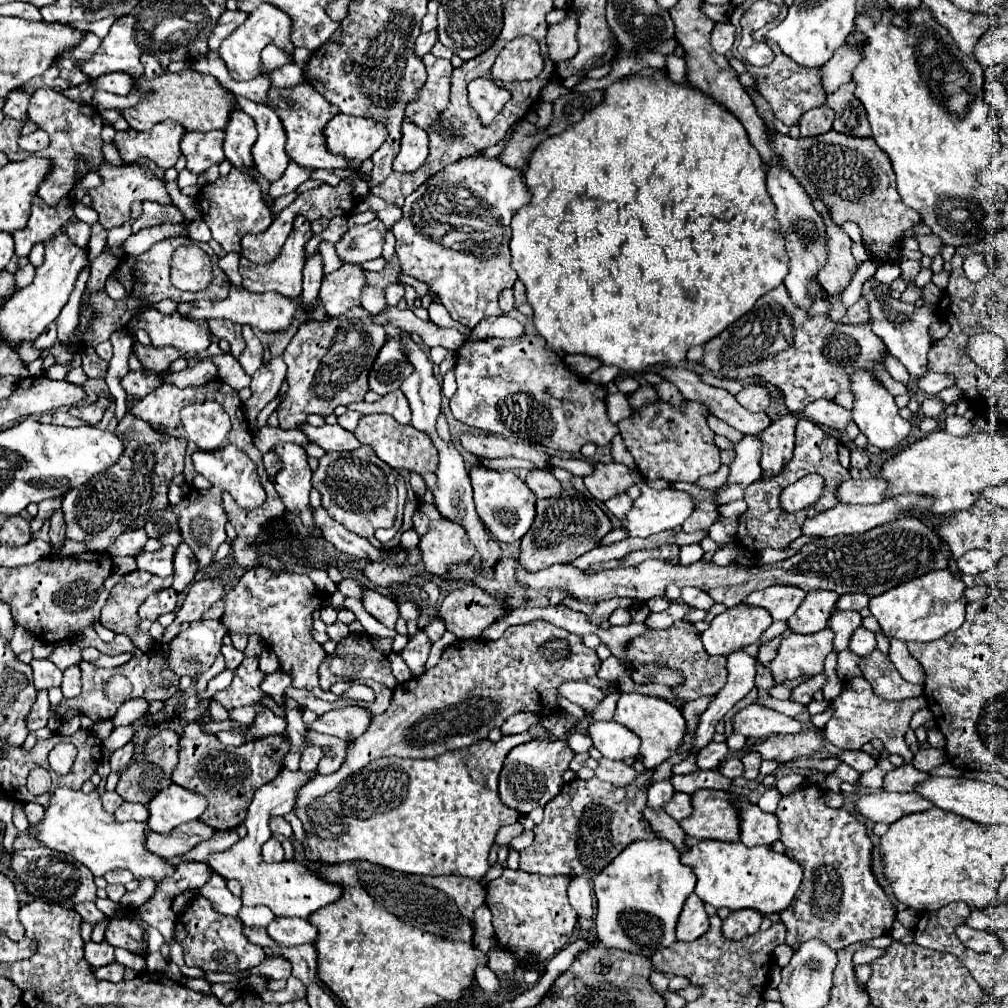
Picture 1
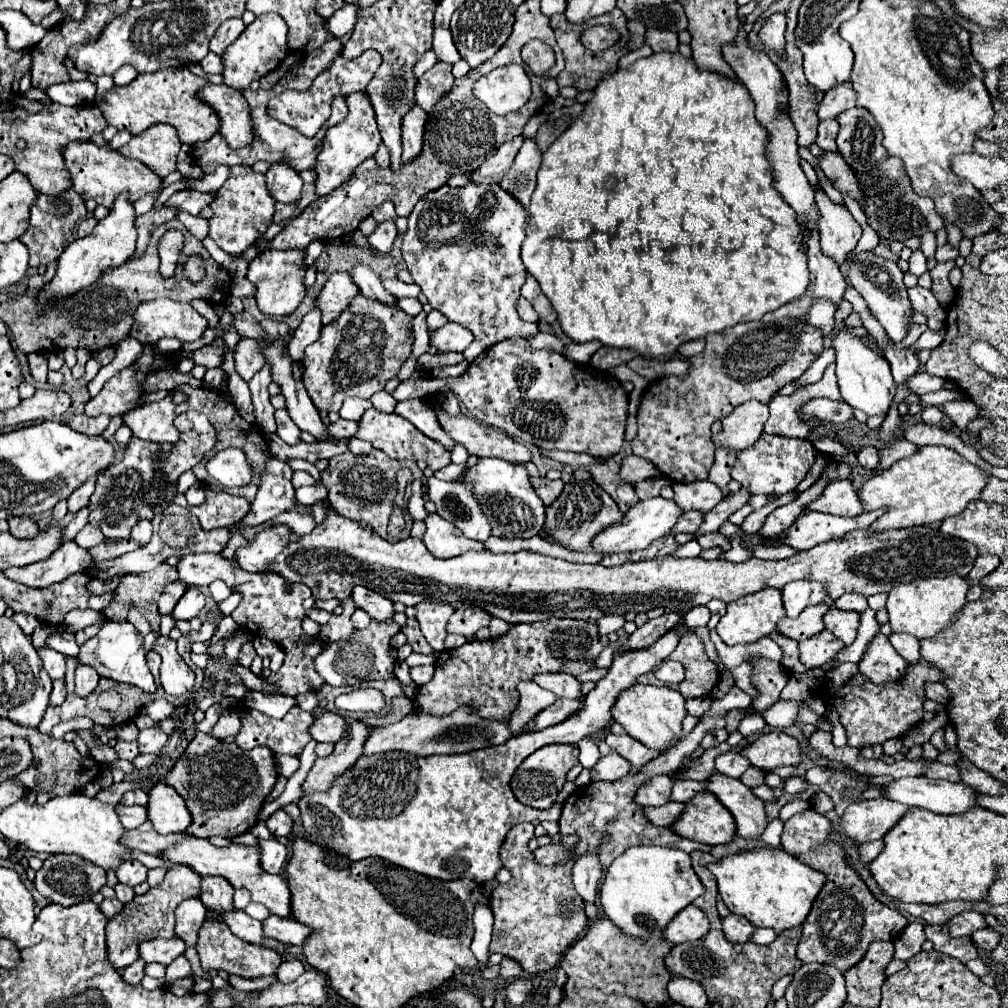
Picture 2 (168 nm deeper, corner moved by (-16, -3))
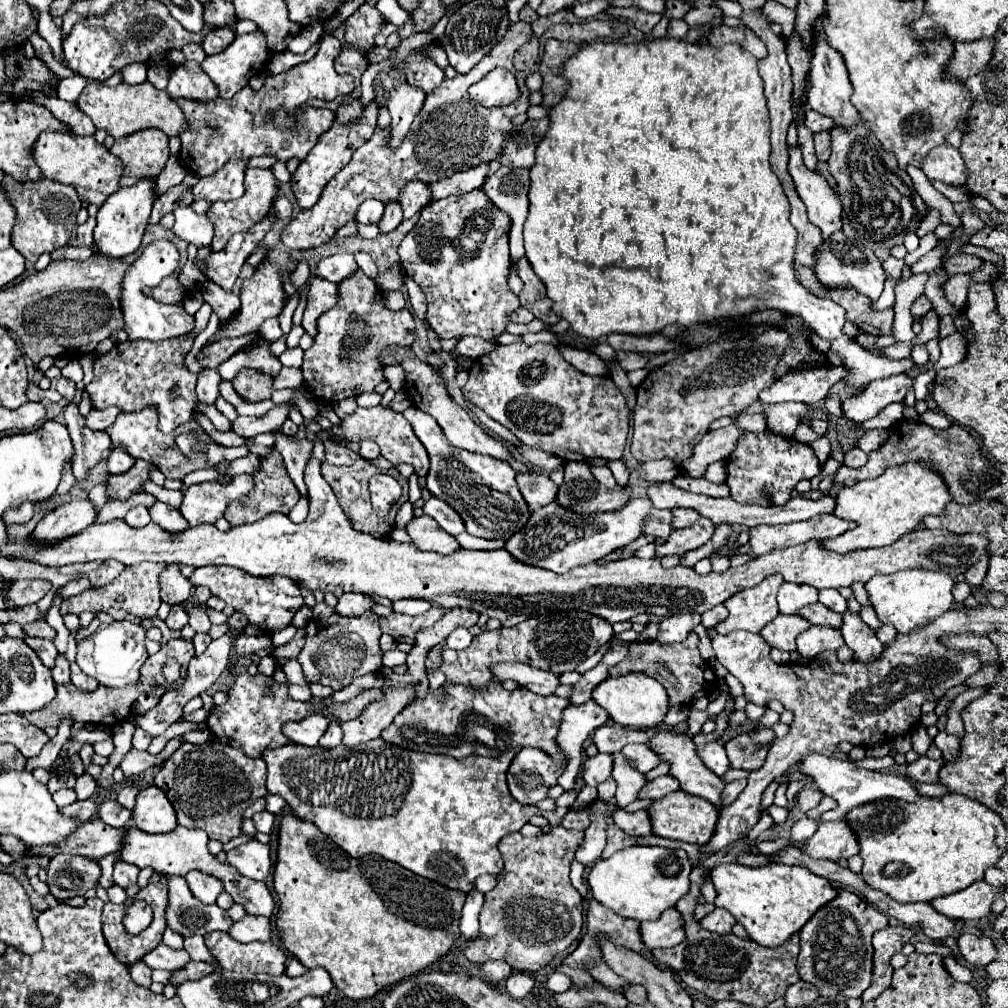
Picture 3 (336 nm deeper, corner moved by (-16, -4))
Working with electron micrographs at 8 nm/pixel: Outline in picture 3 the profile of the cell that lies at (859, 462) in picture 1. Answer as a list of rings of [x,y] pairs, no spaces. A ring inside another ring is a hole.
[[[854,447],[854,449],[850,449],[850,451],[844,455],[844,465],[846,465],[846,467],[862,467],[862,465],[866,463],[866,459],[868,459],[868,455],[866,455],[862,449]]]

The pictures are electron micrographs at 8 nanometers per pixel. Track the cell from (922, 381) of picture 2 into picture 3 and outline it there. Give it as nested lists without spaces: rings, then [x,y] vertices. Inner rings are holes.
[[[906,373],[872,381],[860,393],[842,401],[842,413],[850,421],[856,421],[856,423],[866,421],[886,405],[894,401],[902,401],[906,397],[906,391],[912,389],[912,383],[914,379],[908,377]]]

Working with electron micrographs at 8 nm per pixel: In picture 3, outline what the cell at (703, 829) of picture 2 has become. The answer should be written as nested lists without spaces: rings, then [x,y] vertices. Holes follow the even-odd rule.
[[[674,791],[662,799],[656,799],[650,807],[648,813],[652,813],[652,833],[664,839],[676,839],[684,843],[694,843],[694,845],[706,845],[714,833],[716,819],[718,819],[718,807],[712,805],[710,801],[704,801],[702,797],[688,795],[684,791]]]

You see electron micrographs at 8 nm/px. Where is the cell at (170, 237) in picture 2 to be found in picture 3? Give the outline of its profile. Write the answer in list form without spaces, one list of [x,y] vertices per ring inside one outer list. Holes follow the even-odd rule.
[[[160,239],[146,245],[142,255],[130,265],[128,273],[122,281],[122,295],[120,295],[120,311],[124,313],[124,331],[128,333],[128,339],[148,339],[148,341],[164,341],[172,337],[186,335],[194,329],[194,317],[184,311],[180,303],[176,305],[164,305],[154,301],[152,297],[144,297],[142,289],[146,286],[158,285],[164,277],[172,274],[178,265],[178,251],[176,245]]]

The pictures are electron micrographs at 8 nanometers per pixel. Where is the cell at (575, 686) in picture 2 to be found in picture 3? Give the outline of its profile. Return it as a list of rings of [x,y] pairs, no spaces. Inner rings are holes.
[[[496,663],[496,665],[492,665],[492,673],[496,675],[498,681],[512,679],[518,685],[522,685],[538,695],[552,695],[554,689],[560,685],[558,677],[552,675],[550,671],[534,669],[534,667],[520,665],[520,663]]]

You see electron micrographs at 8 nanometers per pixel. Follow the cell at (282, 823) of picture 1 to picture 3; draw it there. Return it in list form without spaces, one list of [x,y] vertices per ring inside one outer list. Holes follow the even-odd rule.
[[[268,811],[256,813],[256,815],[252,817],[252,821],[254,821],[254,825],[256,825],[256,831],[260,831],[260,833],[270,833],[272,827],[274,827],[274,815],[268,813]]]

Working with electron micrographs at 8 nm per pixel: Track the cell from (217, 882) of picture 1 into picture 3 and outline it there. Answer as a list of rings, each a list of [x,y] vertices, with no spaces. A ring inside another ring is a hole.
[[[190,871],[186,875],[186,881],[188,881],[188,887],[194,893],[194,897],[200,899],[206,905],[216,903],[216,897],[224,891],[220,879],[212,877],[212,875],[206,875],[202,871]]]

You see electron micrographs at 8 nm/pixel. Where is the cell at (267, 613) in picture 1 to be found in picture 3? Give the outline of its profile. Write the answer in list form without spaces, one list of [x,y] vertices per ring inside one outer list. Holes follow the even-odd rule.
[[[218,565],[218,567],[200,567],[190,577],[190,583],[194,587],[206,585],[210,587],[212,595],[226,601],[226,605],[232,605],[236,611],[242,611],[248,617],[248,623],[272,633],[280,631],[290,625],[294,613],[304,605],[300,589],[294,581],[288,581],[288,577],[252,577],[244,573],[242,569]]]

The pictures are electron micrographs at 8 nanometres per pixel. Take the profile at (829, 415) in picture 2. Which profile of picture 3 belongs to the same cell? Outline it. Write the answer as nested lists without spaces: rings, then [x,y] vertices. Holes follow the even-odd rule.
[[[776,403],[776,405],[762,405],[762,413],[766,417],[768,431],[780,437],[792,437],[796,425],[802,417],[806,417],[808,405],[804,403]]]

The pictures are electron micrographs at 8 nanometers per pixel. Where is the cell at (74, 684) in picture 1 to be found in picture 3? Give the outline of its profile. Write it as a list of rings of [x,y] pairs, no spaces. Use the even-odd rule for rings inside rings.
[[[70,663],[70,669],[72,669],[72,675],[70,675],[72,685],[76,685],[80,691],[94,691],[98,687],[98,681],[88,677],[84,671],[80,671],[76,663]]]

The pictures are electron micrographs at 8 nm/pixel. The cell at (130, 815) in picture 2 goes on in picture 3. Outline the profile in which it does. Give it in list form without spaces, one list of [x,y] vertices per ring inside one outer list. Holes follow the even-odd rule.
[[[104,801],[100,807],[98,807],[98,817],[106,823],[106,825],[112,825],[112,827],[124,827],[130,823],[132,819],[132,811],[124,809],[120,803],[116,801]]]

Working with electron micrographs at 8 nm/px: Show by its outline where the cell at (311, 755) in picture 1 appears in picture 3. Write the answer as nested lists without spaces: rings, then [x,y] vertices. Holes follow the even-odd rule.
[[[332,721],[332,725],[328,725],[326,733],[320,739],[320,745],[326,749],[332,749],[336,745],[340,745],[342,741],[342,729],[340,729],[340,721]]]

